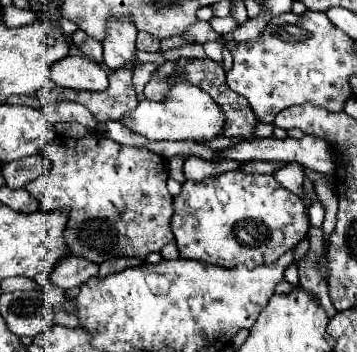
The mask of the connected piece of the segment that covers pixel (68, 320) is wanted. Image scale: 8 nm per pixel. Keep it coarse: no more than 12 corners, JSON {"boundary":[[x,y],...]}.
{"boundary":[[62,309],[55,312],[54,323],[71,328],[81,325],[77,316]]}

